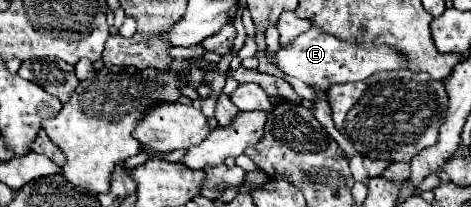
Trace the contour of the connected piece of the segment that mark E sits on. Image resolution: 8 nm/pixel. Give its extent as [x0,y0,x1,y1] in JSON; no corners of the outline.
[274,28,406,90]

